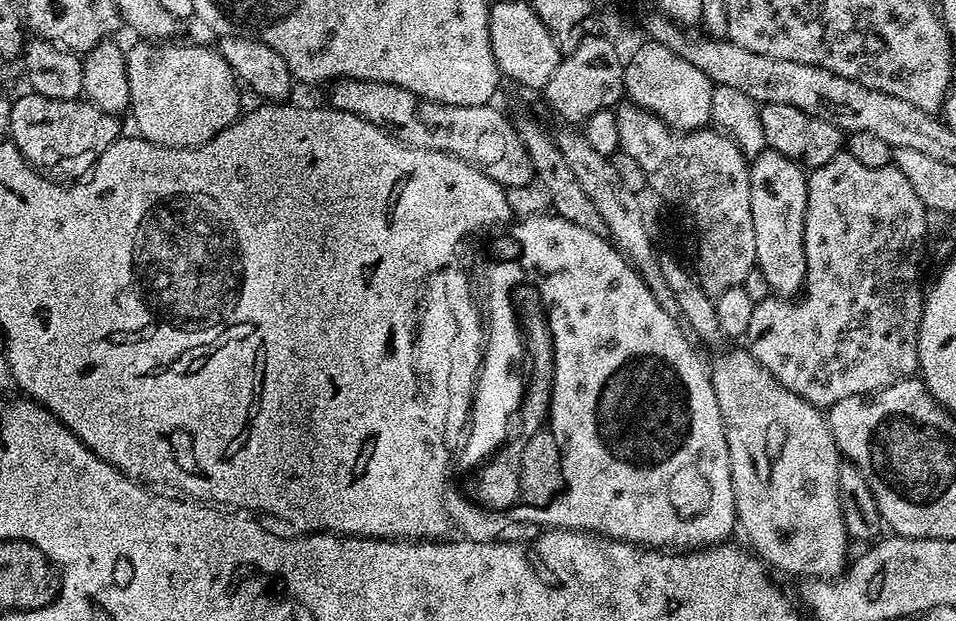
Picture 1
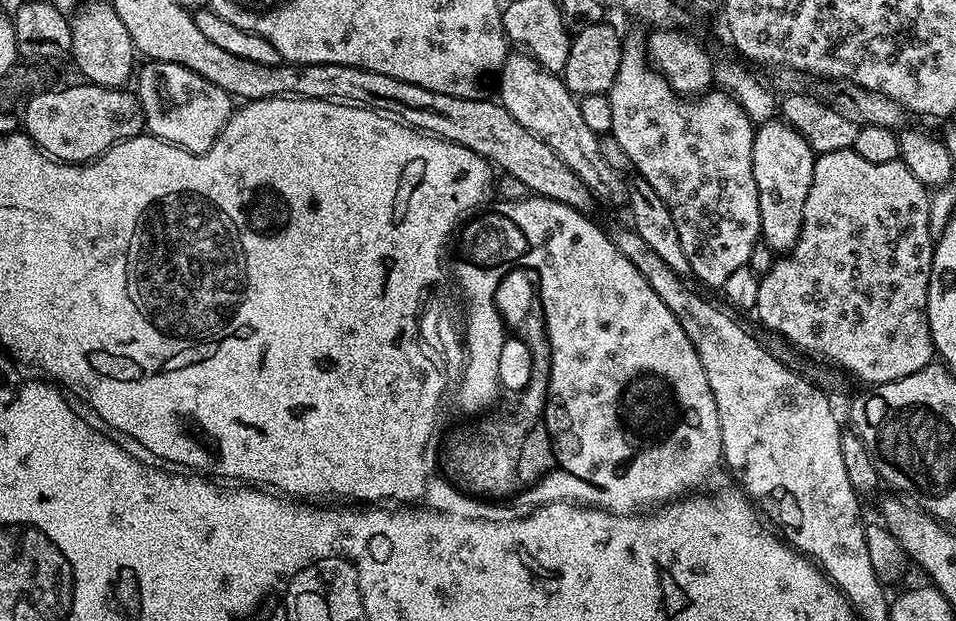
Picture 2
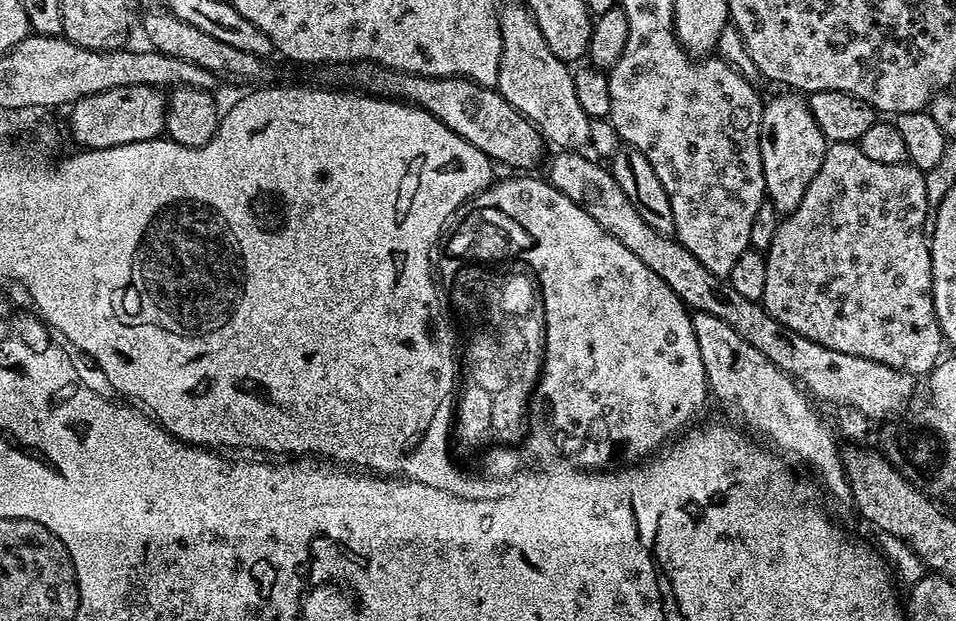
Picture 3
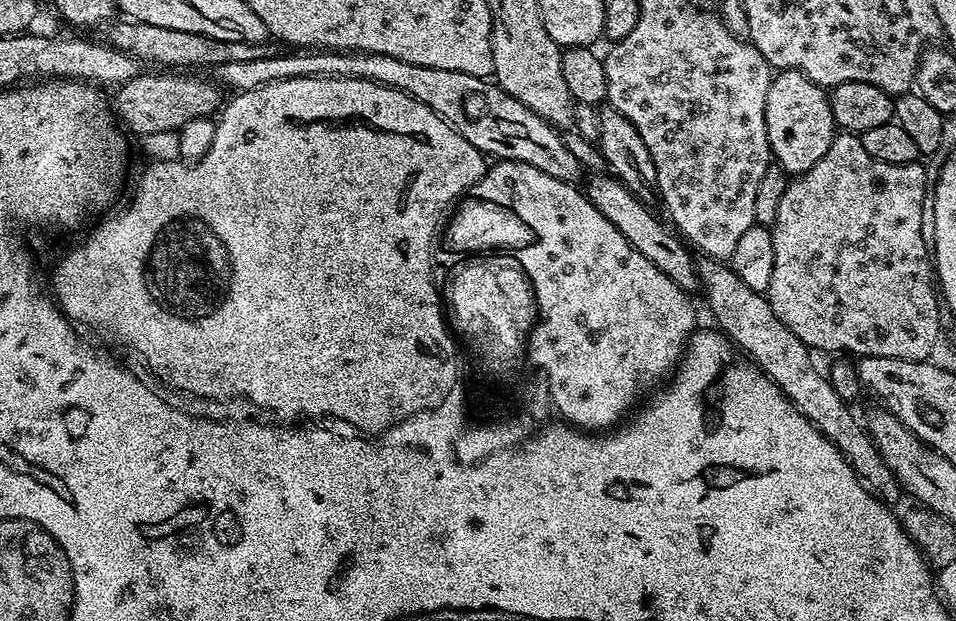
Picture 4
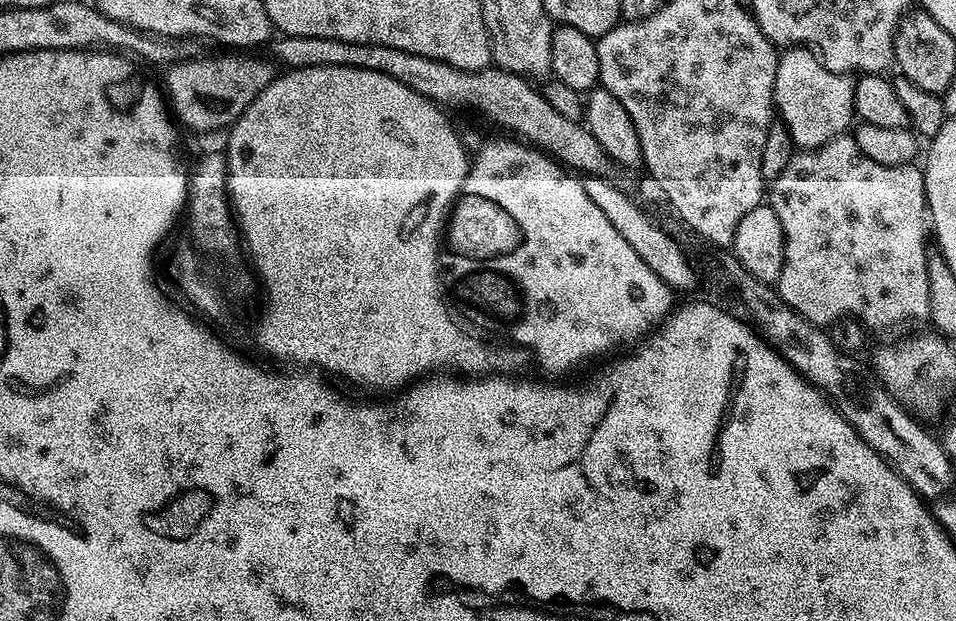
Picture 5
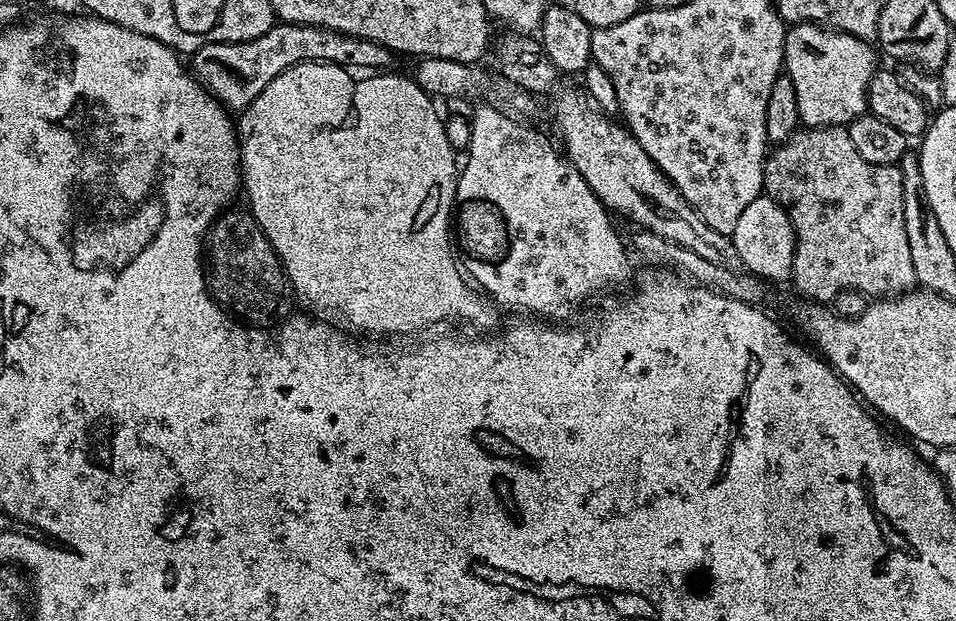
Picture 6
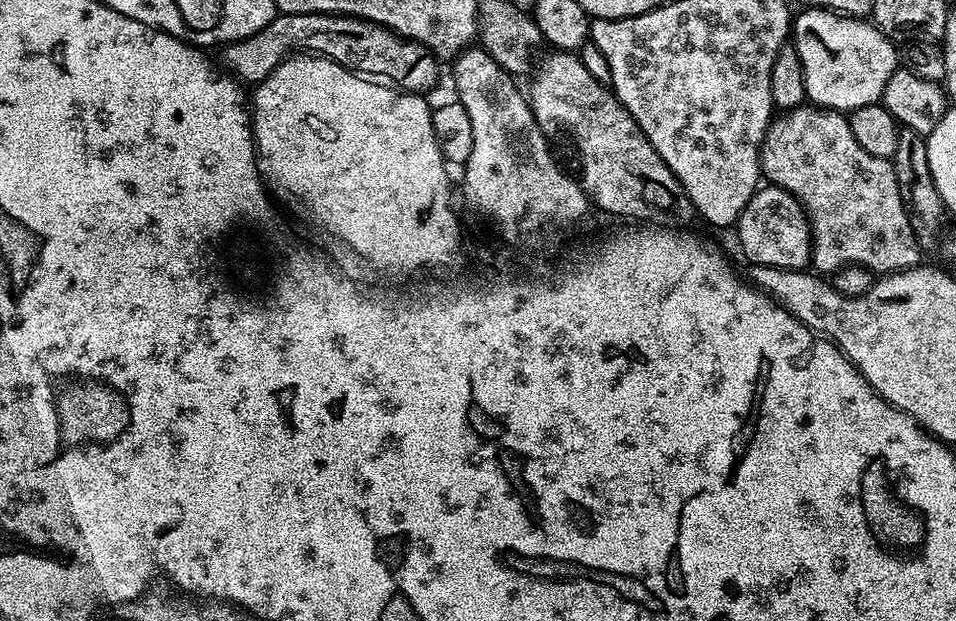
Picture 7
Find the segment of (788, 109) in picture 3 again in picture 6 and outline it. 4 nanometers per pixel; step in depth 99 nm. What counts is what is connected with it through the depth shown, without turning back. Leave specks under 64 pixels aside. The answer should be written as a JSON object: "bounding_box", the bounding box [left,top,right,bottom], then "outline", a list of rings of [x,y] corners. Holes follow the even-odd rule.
{"bounding_box":[783,24,878,128],"outline":[[[794,24],[785,31],[783,71],[793,82],[801,125],[810,128],[846,126],[854,118],[868,112],[868,87],[873,74],[878,70],[878,52],[872,46],[867,40],[859,40],[857,36],[837,32],[819,24]]]}

